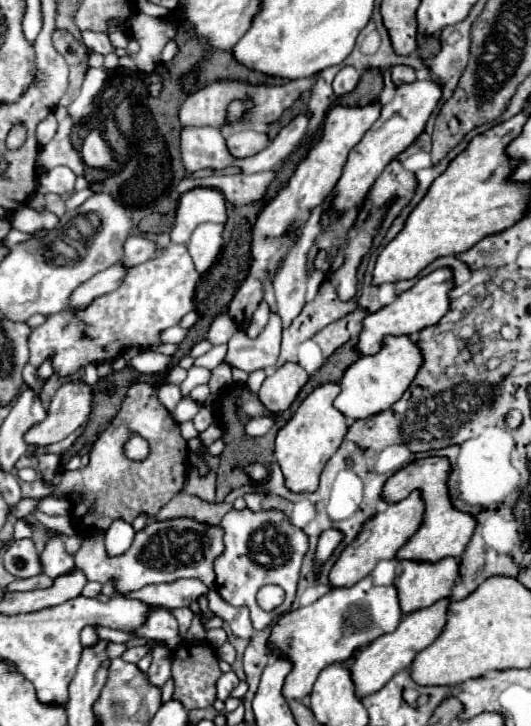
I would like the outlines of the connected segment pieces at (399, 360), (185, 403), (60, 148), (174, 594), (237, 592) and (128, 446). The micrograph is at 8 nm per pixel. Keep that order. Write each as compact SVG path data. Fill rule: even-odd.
M385 337L381 343L381 351L369 357L359 357L345 369L343 377L339 379L341 391L335 397L333 407L337 407L337 411L341 411L351 421L377 415L389 409L405 393L405 389L415 379L419 367L421 351L413 341L409 341L409 337Z
M183 399L177 403L177 407L171 411L171 415L173 415L173 419L177 419L177 423L185 423L195 417L199 407L201 407L201 403L195 403L191 399Z
M59 105L53 113L55 113L57 119L59 119L59 131L57 131L57 135L53 137L53 141L39 151L37 163L41 163L45 169L53 169L53 167L57 167L57 165L67 165L67 167L71 167L77 175L83 175L81 155L73 149L73 145L71 145L71 141L69 141L69 133L71 133L71 127L73 127L75 121L67 115L67 109L61 107L61 105Z
M177 579L173 583L147 585L139 591L131 591L125 595L127 599L137 599L149 605L165 605L165 607L187 607L199 595L207 593L207 587L199 579Z
M231 509L221 519L219 527L225 531L225 551L213 561L217 593L233 607L247 607L255 629L271 627L273 621L291 609L295 599L301 561L307 553L307 535L301 529L291 527L281 511L253 513L249 509ZM263 585L279 585L285 591L285 601L273 611L263 611L255 601L255 595Z
M131 433L129 439L125 441L125 457L131 461L141 461L149 455L149 443L145 443L145 439L141 439L141 435Z

